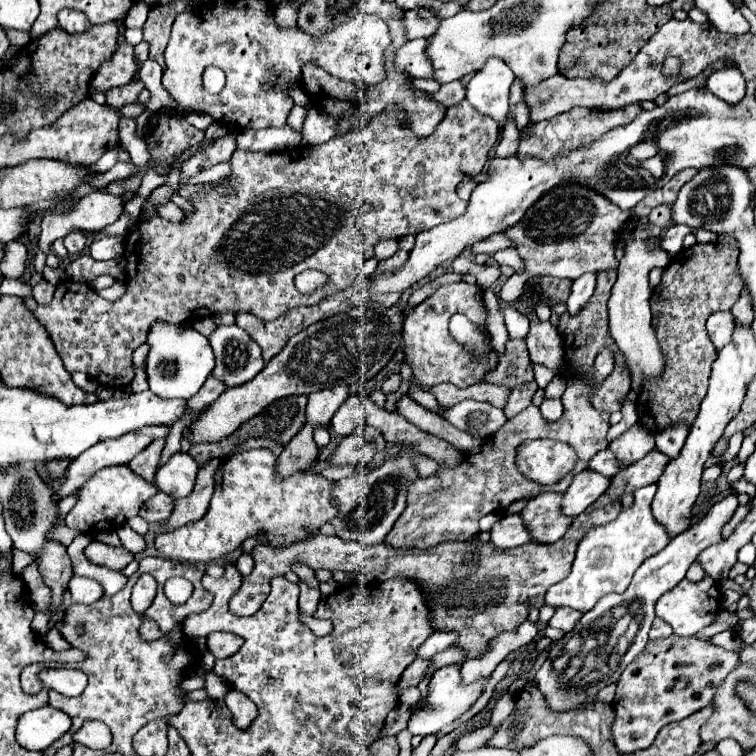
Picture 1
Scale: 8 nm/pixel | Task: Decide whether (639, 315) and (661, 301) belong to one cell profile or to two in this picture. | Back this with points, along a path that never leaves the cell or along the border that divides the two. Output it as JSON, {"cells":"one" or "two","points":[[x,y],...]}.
{"cells":"two","points":[[637,393],[642,391],[644,382],[647,379],[655,379],[664,371],[665,354],[661,351],[652,326],[652,313],[649,301],[653,290]]}

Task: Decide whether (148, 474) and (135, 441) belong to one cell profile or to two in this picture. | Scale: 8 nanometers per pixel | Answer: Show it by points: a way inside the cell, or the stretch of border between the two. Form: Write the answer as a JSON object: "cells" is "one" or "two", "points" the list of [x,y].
{"cells":"two","points":[[128,465],[128,462],[134,456],[143,452],[152,442],[165,439]]}

